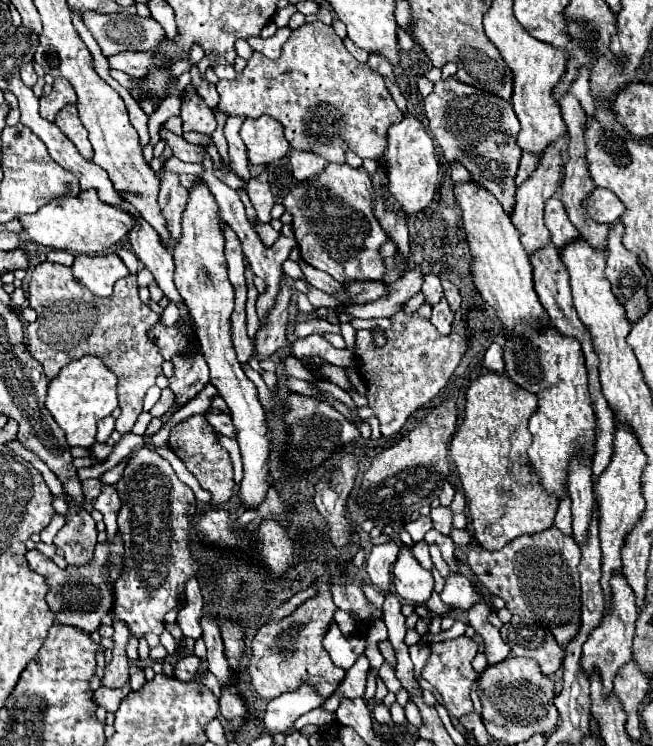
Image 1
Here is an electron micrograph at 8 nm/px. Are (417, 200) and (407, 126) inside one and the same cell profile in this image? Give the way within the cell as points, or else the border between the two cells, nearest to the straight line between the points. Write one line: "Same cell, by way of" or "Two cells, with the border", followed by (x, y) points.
Same cell, by way of (409, 162)

